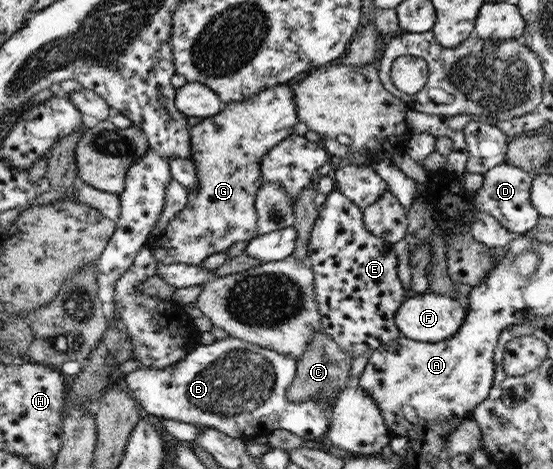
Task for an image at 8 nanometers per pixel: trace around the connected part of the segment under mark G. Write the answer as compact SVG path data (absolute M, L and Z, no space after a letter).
M291 82L281 84L275 87L266 87L253 95L253 99L245 99L245 101L233 101L225 105L224 110L219 114L212 116L211 118L203 118L199 123L191 128L191 142L192 142L192 161L196 165L198 190L191 190L188 192L188 200L181 208L179 213L169 221L164 231L160 234L161 239L155 241L155 247L159 247L155 252L155 258L160 264L187 264L187 265L200 265L210 255L216 253L224 253L237 242L249 242L251 239L258 237L258 223L257 212L255 207L256 195L260 187L262 186L262 171L260 166L261 158L272 148L277 145L282 139L285 139L288 135L293 134L294 125L299 122L297 115L297 104L295 104L295 96L293 96L293 88Z

